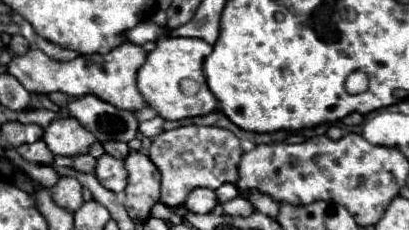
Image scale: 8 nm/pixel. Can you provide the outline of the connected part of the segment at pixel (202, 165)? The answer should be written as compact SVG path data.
M186 125L160 133L152 139L150 159L162 173L162 203L178 207L194 187L220 187L224 183L236 183L242 153L240 139L232 131L220 127Z

